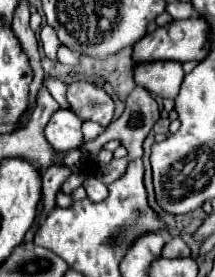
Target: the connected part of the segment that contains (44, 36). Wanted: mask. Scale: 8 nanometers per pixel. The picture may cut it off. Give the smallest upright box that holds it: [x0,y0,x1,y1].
[41,26,59,62]

